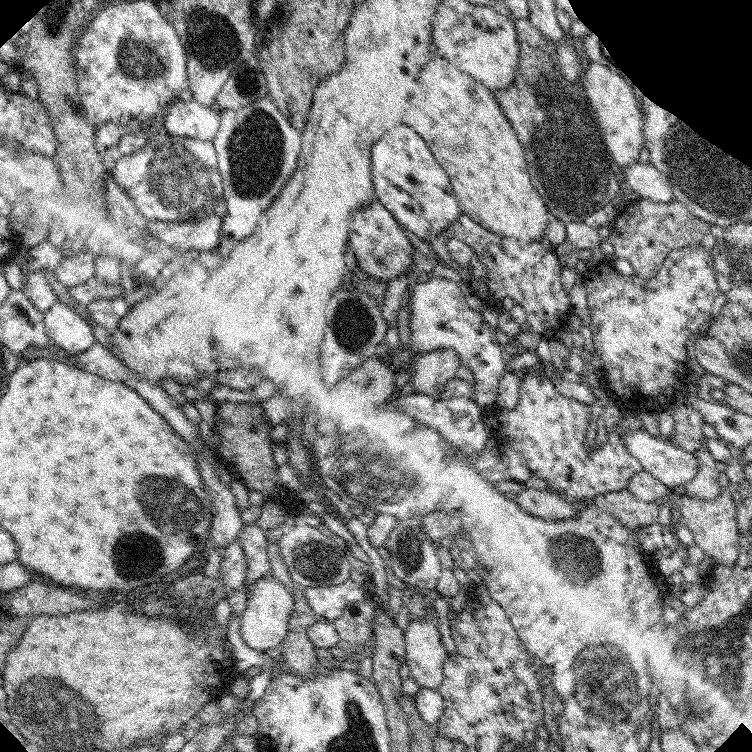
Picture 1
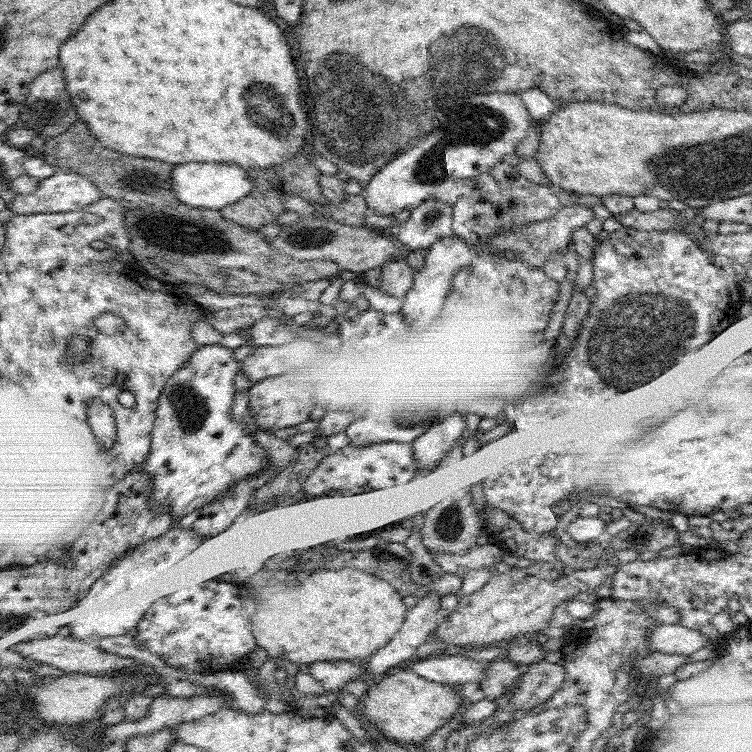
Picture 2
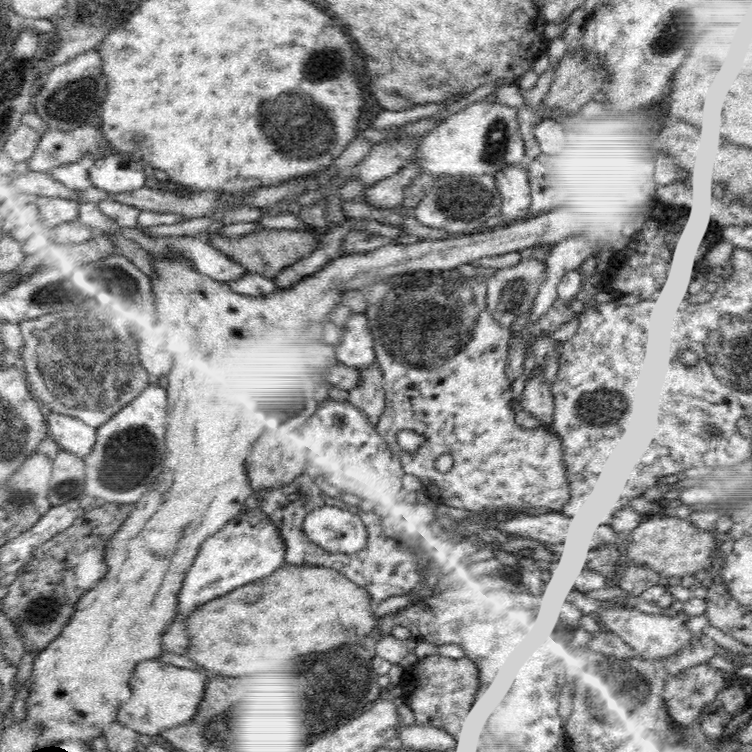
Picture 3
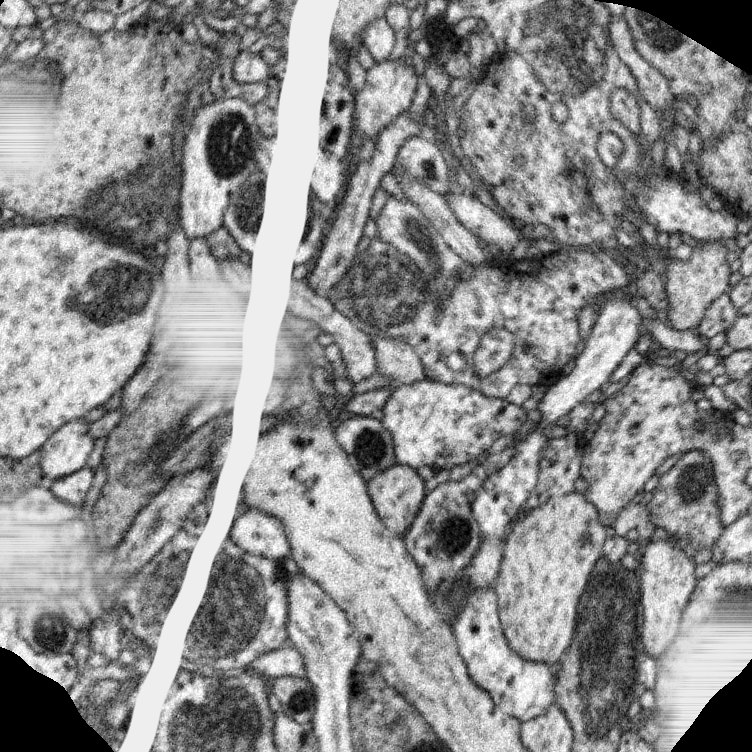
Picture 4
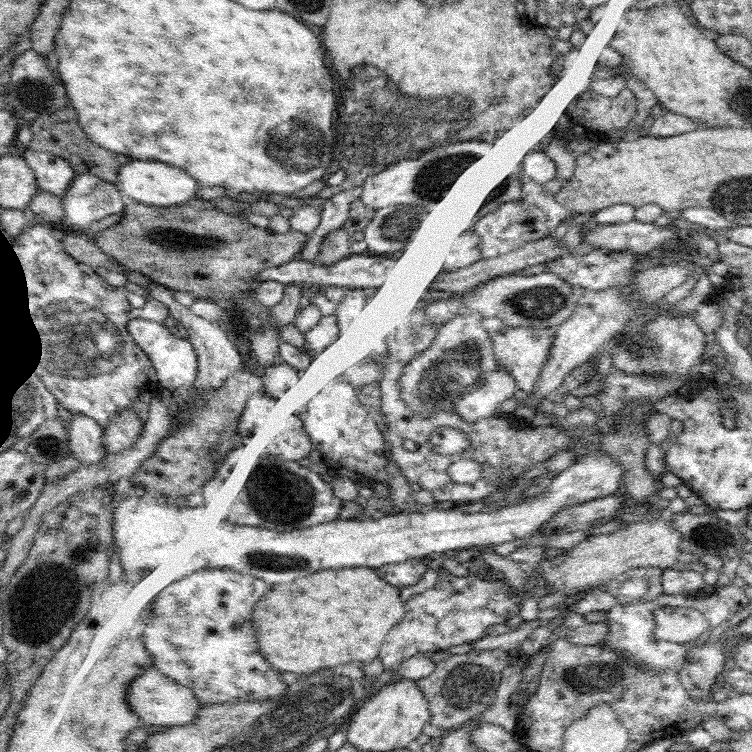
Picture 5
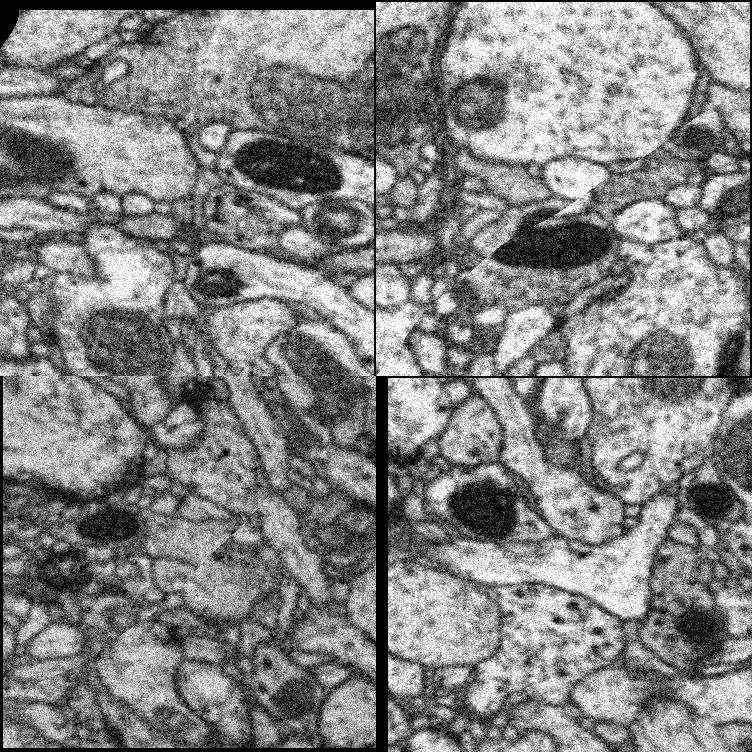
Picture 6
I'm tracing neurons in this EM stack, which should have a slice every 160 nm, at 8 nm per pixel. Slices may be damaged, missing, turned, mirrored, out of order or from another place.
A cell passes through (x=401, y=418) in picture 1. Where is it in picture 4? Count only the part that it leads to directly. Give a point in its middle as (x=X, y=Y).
(x=358, y=353)

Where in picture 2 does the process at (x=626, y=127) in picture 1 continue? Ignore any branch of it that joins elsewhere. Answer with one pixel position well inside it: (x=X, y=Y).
(x=406, y=707)

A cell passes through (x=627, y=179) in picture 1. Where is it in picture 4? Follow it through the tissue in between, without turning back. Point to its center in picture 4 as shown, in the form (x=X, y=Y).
(x=751, y=537)

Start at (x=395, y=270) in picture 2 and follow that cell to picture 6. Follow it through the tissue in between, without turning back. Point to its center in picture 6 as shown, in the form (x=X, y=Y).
(x=381, y=284)

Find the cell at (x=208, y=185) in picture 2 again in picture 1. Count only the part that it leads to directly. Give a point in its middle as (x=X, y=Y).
(x=65, y=328)

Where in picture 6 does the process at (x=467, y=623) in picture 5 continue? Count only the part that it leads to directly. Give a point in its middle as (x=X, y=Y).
(x=331, y=631)

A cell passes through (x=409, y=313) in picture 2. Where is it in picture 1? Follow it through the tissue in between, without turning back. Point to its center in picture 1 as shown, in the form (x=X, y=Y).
(x=328, y=600)

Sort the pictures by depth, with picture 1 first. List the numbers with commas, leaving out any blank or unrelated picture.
1, 3, 4, 5, 6, 2

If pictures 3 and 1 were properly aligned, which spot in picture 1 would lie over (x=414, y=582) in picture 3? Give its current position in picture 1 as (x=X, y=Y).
(x=559, y=296)

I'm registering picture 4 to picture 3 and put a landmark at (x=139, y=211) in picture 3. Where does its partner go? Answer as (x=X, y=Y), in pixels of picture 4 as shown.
(x=103, y=460)

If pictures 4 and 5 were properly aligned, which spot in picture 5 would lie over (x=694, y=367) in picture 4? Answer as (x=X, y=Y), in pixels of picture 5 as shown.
(x=575, y=598)

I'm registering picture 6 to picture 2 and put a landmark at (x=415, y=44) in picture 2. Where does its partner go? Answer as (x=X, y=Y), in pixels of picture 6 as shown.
(x=336, y=53)

